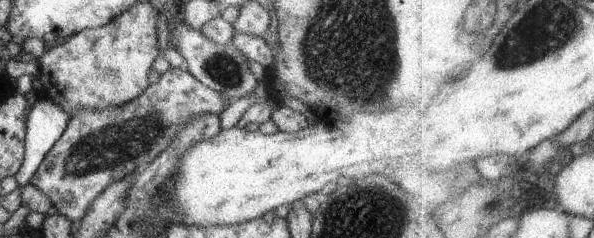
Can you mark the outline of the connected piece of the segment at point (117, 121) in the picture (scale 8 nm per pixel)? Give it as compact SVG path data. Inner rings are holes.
M185 66L160 74L158 82L138 98L105 109L85 109L73 112L70 122L56 144L44 156L30 184L48 196L58 213L71 221L80 221L98 194L132 171L142 170L157 157L193 116L200 113L219 114L228 108L230 100L202 84Z

